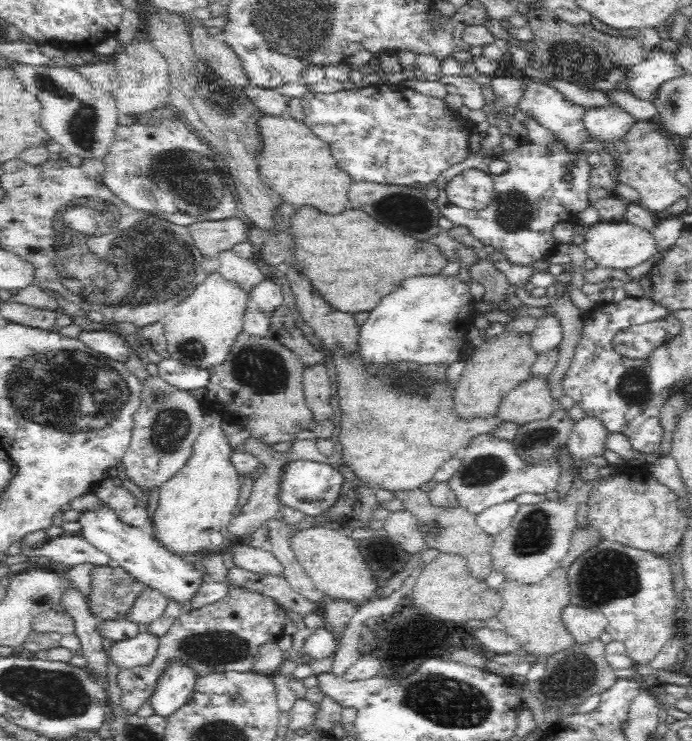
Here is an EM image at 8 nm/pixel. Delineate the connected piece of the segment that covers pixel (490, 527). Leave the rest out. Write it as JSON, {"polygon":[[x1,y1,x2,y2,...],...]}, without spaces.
{"polygon":[[514,500,506,501,502,504,483,508,478,514,475,514,475,521,482,532,486,532,488,536,495,540,502,530,511,526,517,510,518,504]]}

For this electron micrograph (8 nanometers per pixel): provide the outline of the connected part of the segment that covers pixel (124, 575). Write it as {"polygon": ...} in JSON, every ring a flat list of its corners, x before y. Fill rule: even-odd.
{"polygon":[[94,566,88,574,90,594,85,597,88,613,99,621,124,618,136,597,146,588,124,568]]}

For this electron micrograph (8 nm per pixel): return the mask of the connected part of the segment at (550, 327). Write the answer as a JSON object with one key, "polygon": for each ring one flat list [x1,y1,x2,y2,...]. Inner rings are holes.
{"polygon":[[542,316,532,332,527,334,530,353,538,357,551,350,554,350,560,340,563,339,563,332,559,320,553,316]]}

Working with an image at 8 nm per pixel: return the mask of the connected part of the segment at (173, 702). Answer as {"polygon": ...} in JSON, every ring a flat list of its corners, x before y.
{"polygon":[[174,664,159,680,157,690,149,699,154,715,168,720,180,710,194,691,196,679,187,668]]}

